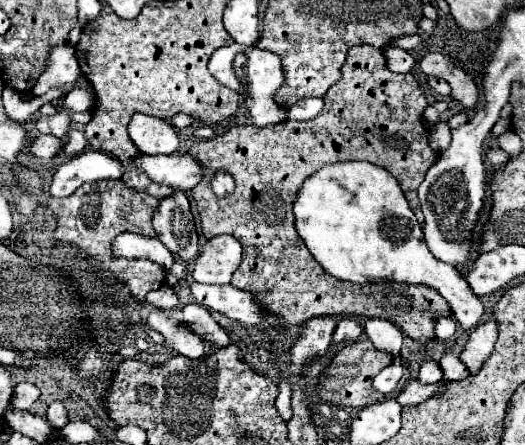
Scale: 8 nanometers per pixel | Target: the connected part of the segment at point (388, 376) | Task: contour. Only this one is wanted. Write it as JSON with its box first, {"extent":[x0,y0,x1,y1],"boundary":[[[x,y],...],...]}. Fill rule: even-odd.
{"extent":[373,356,407,396],"boundary":[[[395,356],[393,362],[391,362],[387,368],[383,368],[383,370],[373,378],[373,386],[387,396],[387,394],[391,394],[391,392],[397,388],[397,384],[399,384],[399,380],[403,378],[405,370],[407,370],[407,366],[403,364],[401,356]]]}

